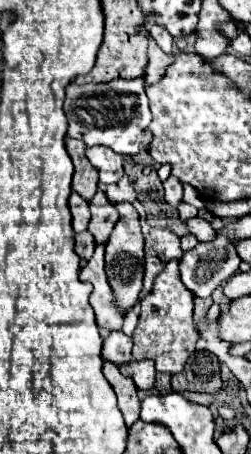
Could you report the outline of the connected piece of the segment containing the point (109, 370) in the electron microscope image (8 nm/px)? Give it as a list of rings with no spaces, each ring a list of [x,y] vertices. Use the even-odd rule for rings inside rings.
[[[103,362],[103,374],[117,394],[119,410],[123,412],[125,424],[131,426],[135,420],[139,420],[139,398],[137,398],[137,388],[133,378],[123,376],[119,372],[119,366],[113,362]]]

